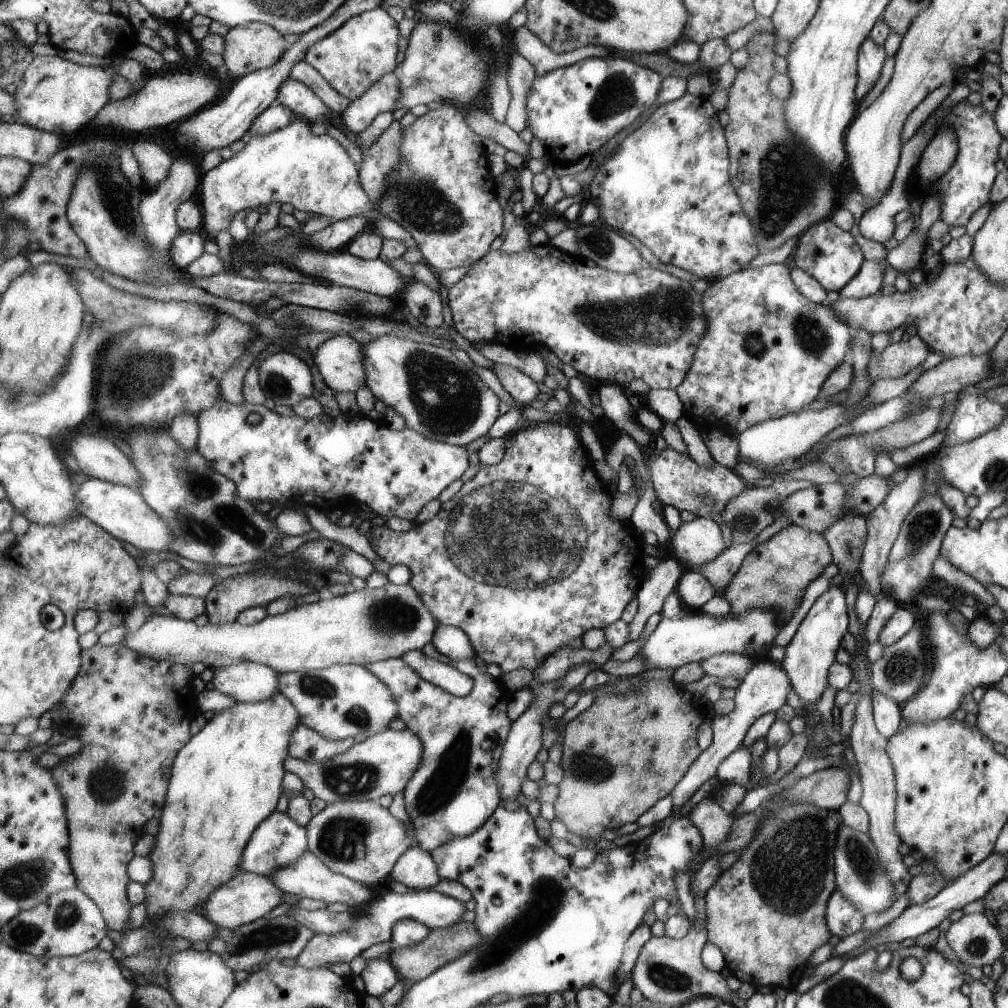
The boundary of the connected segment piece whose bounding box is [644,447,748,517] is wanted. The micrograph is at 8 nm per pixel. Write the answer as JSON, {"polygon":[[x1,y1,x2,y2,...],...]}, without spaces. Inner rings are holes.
{"polygon":[[670,447,651,458,653,450,654,448,651,450,644,472,647,478,650,478,658,500,665,506,672,505,679,511,688,510,698,517,708,517,712,512,721,514,729,500,748,490,747,480,740,478,728,467,715,464,714,468,707,470,690,457]]}

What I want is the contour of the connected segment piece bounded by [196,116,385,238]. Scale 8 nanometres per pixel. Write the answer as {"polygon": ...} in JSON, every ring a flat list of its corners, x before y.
{"polygon":[[296,116,280,130,268,134,254,135,245,144,244,150,234,154,231,159,224,159,220,165,202,174,197,201,202,209,202,230,214,238,220,230,227,230,232,218,240,210,268,206,271,202,292,205,293,208,314,215,324,215,339,221,348,217,363,216,371,223,375,219,385,218,381,212,374,210,373,202,360,182,357,164,336,139,328,134,312,134,311,124,307,119]]}

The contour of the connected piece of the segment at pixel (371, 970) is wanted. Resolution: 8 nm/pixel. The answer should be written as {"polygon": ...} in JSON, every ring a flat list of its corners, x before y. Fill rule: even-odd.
{"polygon":[[385,958,368,959,360,975,365,984,364,992,375,997,382,996,400,981,396,972,397,970]]}

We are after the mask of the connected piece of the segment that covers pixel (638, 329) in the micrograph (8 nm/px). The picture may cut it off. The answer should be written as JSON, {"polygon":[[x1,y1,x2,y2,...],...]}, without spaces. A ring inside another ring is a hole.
{"polygon":[[550,243,538,246,530,245,523,251,514,254,503,253,500,249,489,251,479,261,476,261,468,274,449,288,448,292,449,299,447,303,452,311,453,326,471,343,499,343,512,348,516,352,535,349,536,346,544,344,553,351,561,362,570,364,572,368,587,376,588,379,616,383,625,389,635,378,642,378,651,389,678,388,687,378,699,342,707,332,707,318,705,317,705,308,703,306,702,288,695,289,691,281,679,279,666,271,661,271,649,265,645,265,644,268,640,268,635,273,630,274,615,273,598,265,590,267,578,256,562,251]]}

